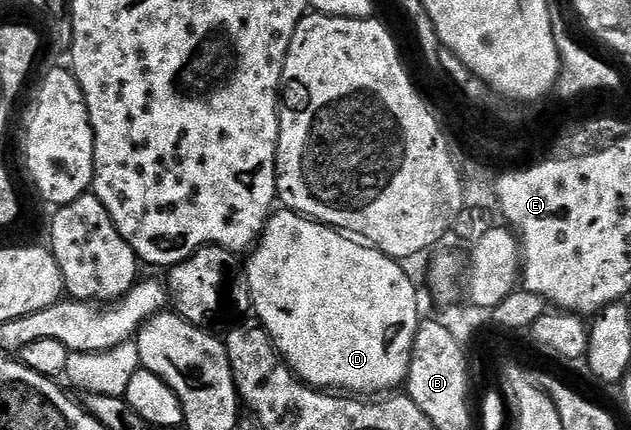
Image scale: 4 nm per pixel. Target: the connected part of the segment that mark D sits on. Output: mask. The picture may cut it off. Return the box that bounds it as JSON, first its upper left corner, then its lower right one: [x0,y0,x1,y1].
[246,208,420,396]

